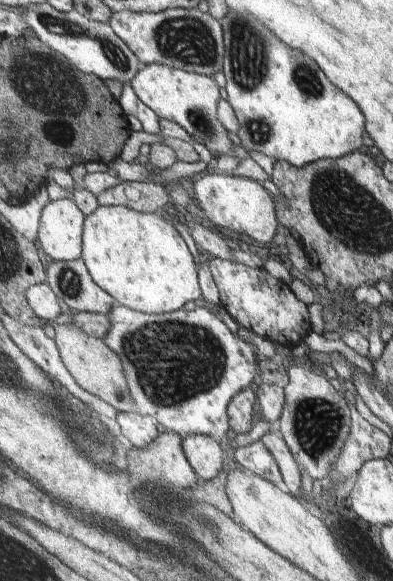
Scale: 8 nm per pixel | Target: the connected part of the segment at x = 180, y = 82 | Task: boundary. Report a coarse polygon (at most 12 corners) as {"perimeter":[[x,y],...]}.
{"perimeter":[[155,63],[131,84],[159,118],[234,156],[212,77]]}

